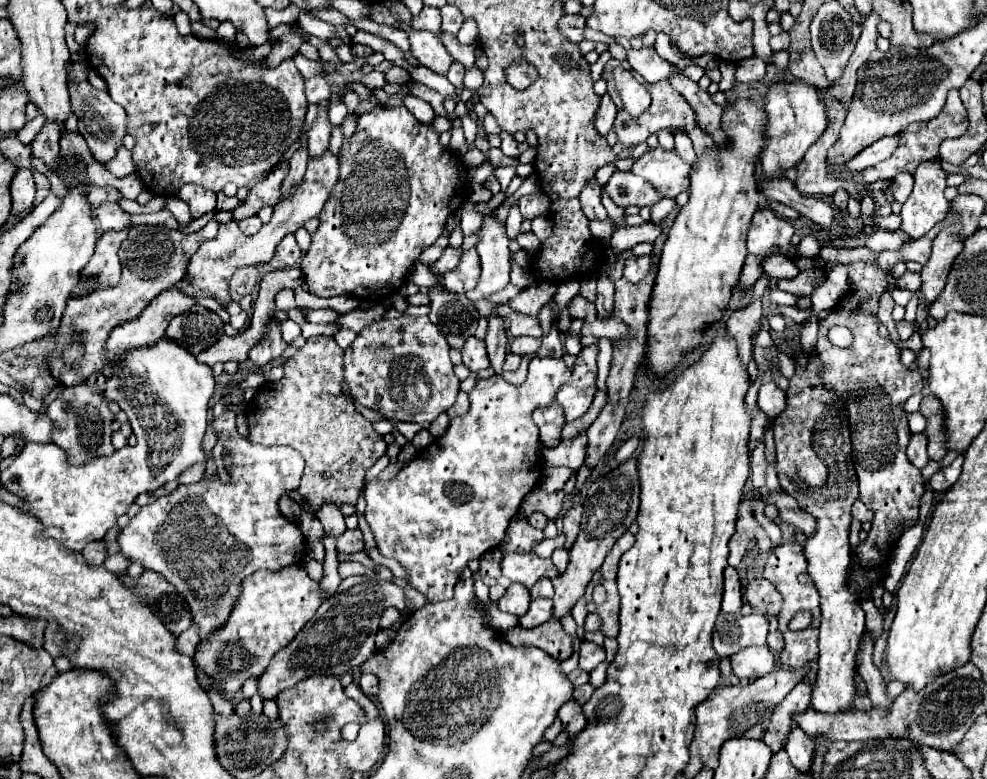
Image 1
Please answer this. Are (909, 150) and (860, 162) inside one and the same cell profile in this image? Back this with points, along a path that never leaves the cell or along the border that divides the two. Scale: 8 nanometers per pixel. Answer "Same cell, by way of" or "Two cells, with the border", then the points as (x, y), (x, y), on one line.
Two cells, with the border (861, 174), (868, 167), (873, 167), (880, 161), (885, 161), (892, 156), (896, 147), (899, 146), (899, 135)

